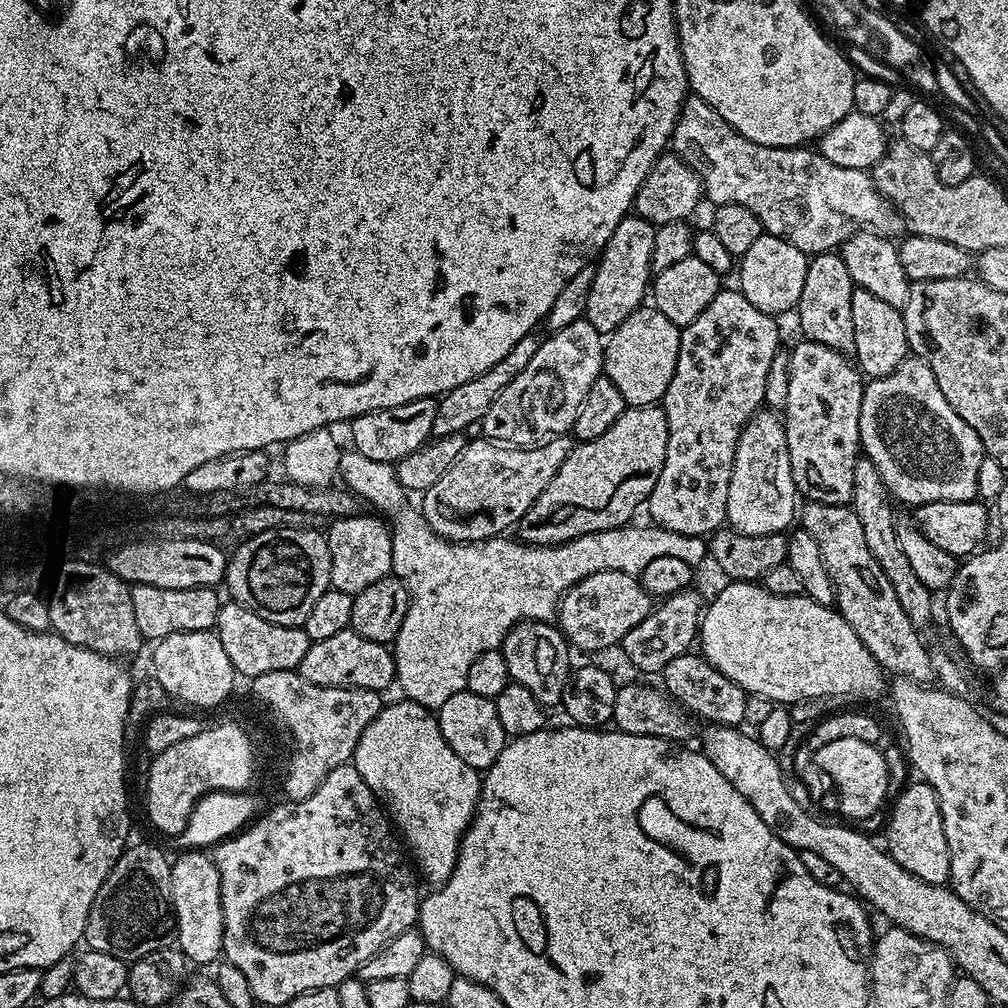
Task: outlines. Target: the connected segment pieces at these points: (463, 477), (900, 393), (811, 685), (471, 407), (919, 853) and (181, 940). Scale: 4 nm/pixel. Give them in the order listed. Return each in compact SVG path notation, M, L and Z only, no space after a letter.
M568 434L531 446L501 444L487 438L469 439L462 454L458 454L458 462L419 497L420 515L432 531L454 544L469 544L507 533L511 524L519 525L538 494L550 486L550 478L558 474L558 466L566 462L573 447L573 437Z
M909 358L894 370L894 374L865 383L860 411L860 447L866 459L878 466L882 482L899 503L901 500L904 504L919 506L939 500L966 502L977 499L978 470L986 455L984 447L978 434L974 434L974 430L958 418L954 406L946 402L942 390L938 390L938 378L934 378L926 360Z
M731 581L722 594L711 600L700 618L698 648L704 659L722 670L726 678L738 682L745 692L762 694L780 706L793 706L799 700L816 700L819 696L857 696L860 700L871 696L876 700L886 692L884 669L869 656L858 634L850 630L835 607L822 606L803 594L770 594L760 582Z
M536 334L518 338L518 342L514 342L514 350L510 350L510 354L505 354L500 361L494 362L494 366L490 366L490 370L478 374L478 378L470 378L470 382L462 382L462 386L454 386L454 390L445 392L443 396L439 397L436 400L436 413L432 427L433 437L458 434L459 432L467 433L468 427L472 424L480 424L490 410L494 398L498 398L498 394L502 394L502 390L506 390L506 386L510 386L510 382L514 382L514 378L518 378L518 374L522 374L522 370L526 370L530 358L534 358L534 354L538 354L540 341L541 337Z
M915 782L896 800L888 816L888 840L886 850L896 850L910 862L910 866L926 866L926 882L947 885L951 881L950 846L946 842L946 830L942 830L942 814L938 806L938 794L931 786Z
M184 850L180 857L171 861L170 894L174 917L174 940L184 955L185 961L196 964L215 965L221 959L224 947L224 919L222 918L222 894L215 859L204 850Z

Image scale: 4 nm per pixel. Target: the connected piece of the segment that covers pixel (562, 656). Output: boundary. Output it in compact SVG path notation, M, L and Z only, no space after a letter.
M521 620L506 634L502 645L509 681L526 686L545 708L557 707L566 690L568 674L574 661L568 657L570 645L555 623Z

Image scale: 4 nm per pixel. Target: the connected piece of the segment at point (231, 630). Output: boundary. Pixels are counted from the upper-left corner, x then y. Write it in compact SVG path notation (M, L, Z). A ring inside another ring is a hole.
M235 602L221 603L214 631L234 670L245 678L270 674L270 670L299 669L310 643L303 627L278 626L274 622L266 622L266 618L258 618L258 614Z

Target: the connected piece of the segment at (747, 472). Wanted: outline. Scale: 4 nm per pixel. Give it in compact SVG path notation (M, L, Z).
M775 411L755 412L736 443L730 494L726 498L727 523L742 534L784 532L797 515L796 500L798 493L790 470L784 421Z

